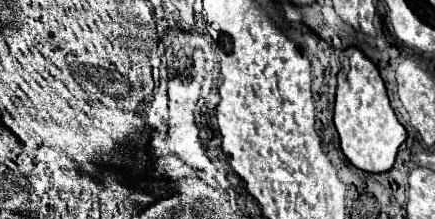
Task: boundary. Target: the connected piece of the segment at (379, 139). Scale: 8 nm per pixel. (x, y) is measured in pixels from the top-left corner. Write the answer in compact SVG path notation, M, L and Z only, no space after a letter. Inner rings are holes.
M347 48L341 56L347 58L347 64L343 64L337 74L335 98L335 128L341 138L341 150L347 156L347 160L359 170L373 174L389 172L395 164L399 146L407 140L405 128L399 124L389 104L387 90L377 66L357 48Z

